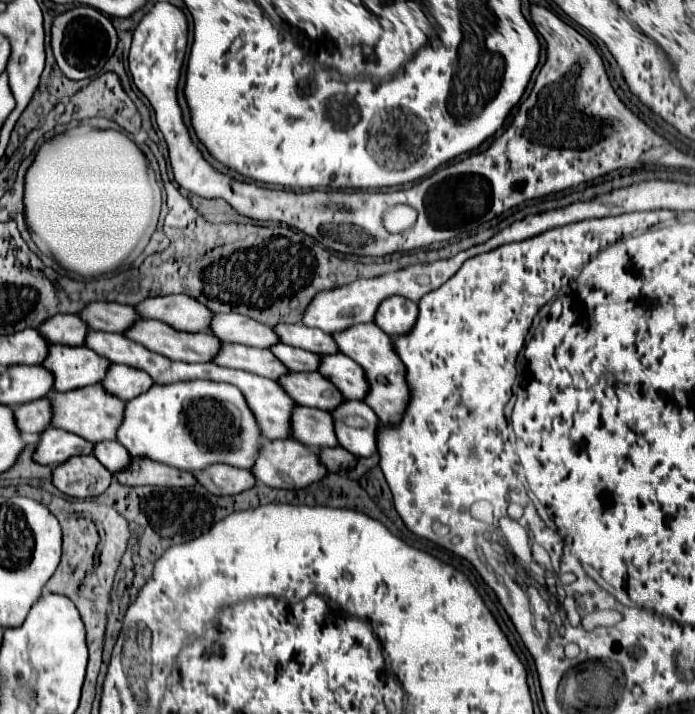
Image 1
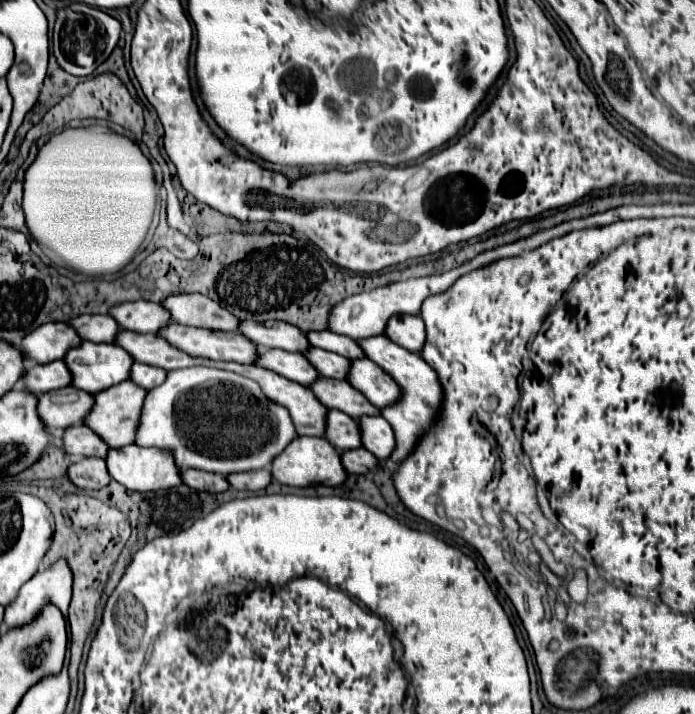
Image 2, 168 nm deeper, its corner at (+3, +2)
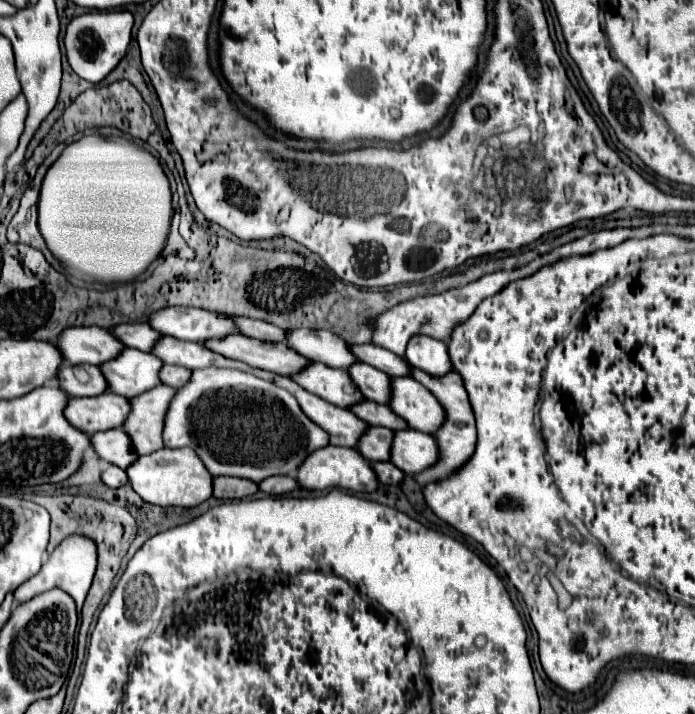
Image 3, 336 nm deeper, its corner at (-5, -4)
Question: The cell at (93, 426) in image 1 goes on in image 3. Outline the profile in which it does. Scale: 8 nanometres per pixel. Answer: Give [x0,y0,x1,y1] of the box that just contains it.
[124,384,176,456]

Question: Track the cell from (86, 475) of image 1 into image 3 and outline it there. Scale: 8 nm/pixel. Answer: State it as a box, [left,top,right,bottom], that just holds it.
[102,466,128,488]

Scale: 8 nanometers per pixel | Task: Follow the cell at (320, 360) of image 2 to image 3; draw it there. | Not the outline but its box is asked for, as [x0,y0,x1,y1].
[348,362,392,404]

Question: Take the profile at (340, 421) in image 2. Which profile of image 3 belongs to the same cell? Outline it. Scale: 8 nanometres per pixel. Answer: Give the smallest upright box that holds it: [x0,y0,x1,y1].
[358,428,394,462]

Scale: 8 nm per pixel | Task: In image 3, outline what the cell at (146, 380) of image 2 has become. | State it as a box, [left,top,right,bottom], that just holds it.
[160,364,192,388]

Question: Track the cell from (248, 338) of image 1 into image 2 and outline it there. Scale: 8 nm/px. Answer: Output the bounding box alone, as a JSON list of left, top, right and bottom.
[238,320,310,352]

